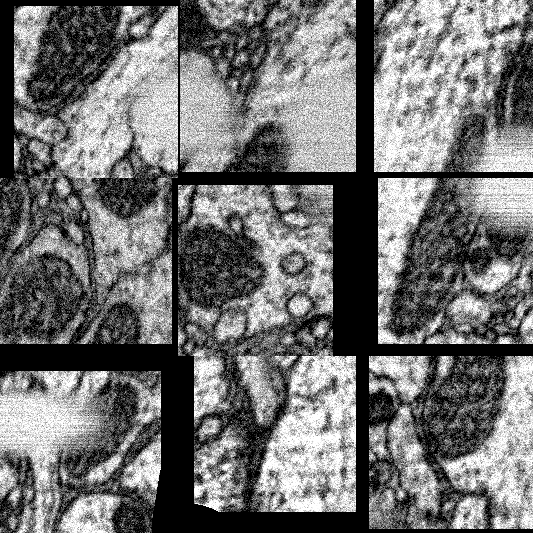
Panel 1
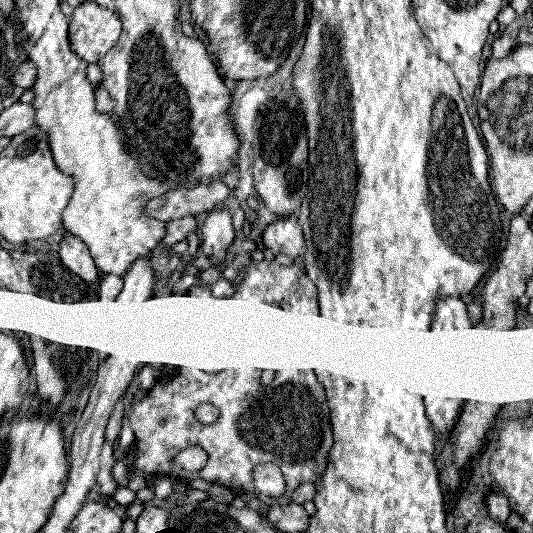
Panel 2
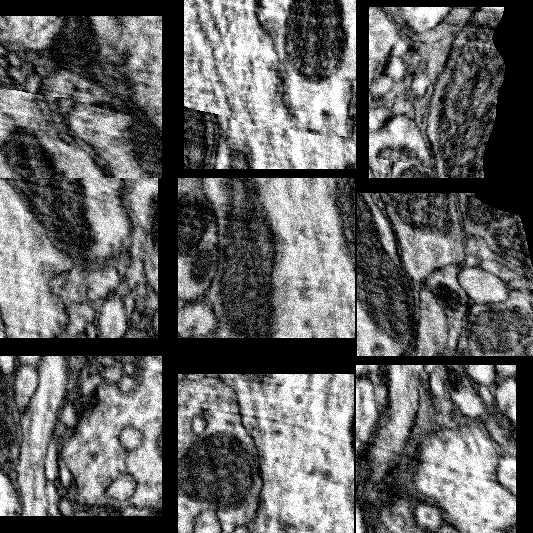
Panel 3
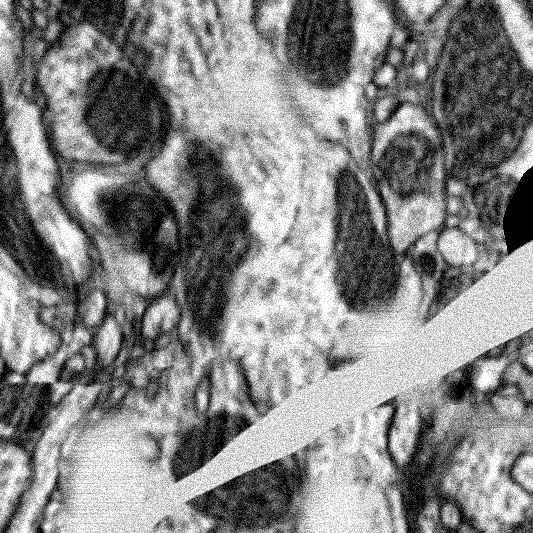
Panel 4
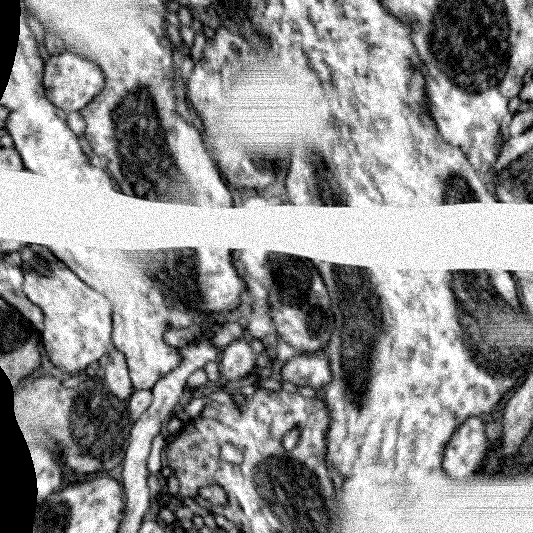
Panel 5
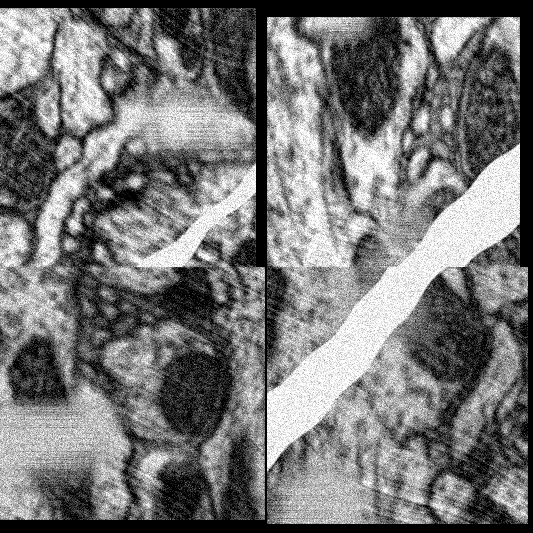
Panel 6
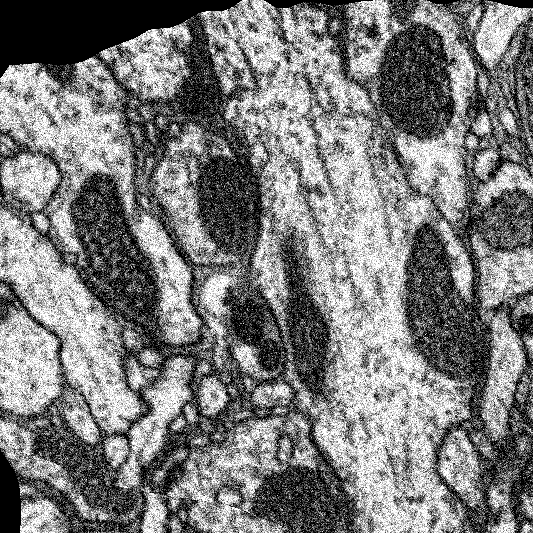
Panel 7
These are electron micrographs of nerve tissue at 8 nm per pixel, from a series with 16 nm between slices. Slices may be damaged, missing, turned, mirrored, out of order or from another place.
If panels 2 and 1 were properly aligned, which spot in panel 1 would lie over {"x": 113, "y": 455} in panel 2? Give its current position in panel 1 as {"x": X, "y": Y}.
{"x": 20, "y": 512}

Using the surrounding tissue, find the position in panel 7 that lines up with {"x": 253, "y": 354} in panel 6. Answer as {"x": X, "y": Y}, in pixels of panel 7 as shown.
{"x": 274, "y": 148}

